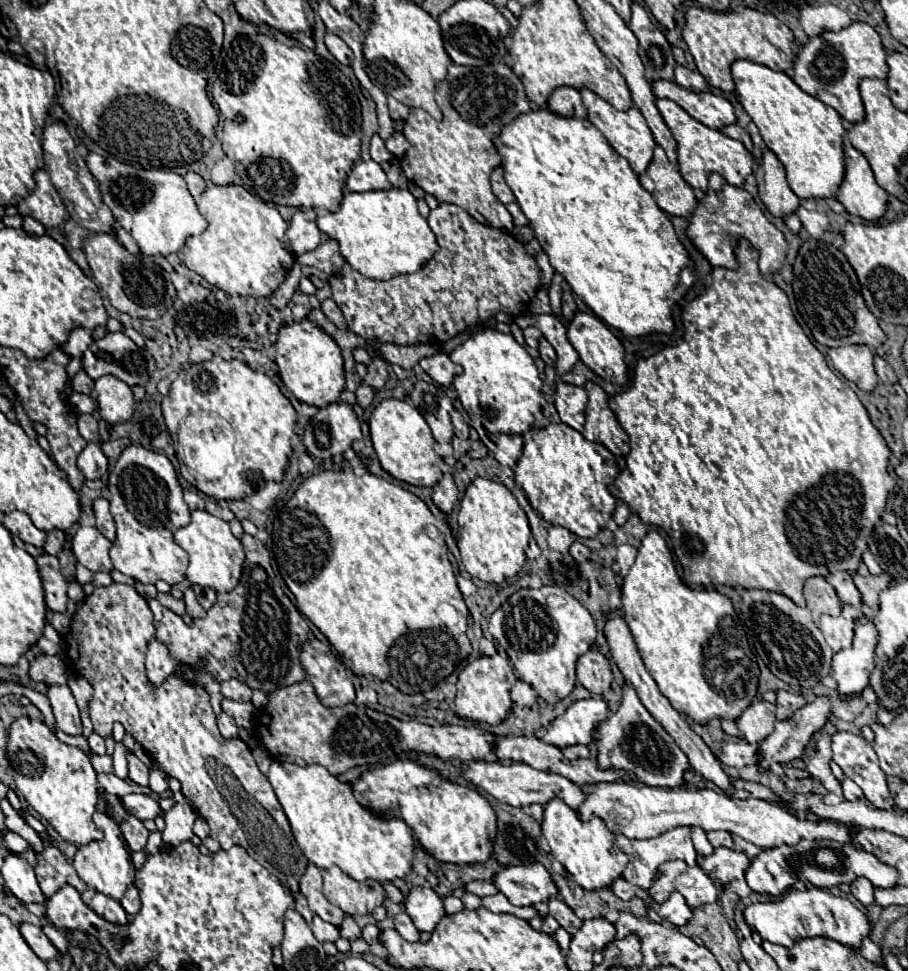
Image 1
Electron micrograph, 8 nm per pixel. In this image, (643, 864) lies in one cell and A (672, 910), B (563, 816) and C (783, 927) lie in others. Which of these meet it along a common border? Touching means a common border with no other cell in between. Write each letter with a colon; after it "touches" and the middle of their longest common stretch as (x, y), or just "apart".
A: apart
B: touches (623, 852)
C: apart

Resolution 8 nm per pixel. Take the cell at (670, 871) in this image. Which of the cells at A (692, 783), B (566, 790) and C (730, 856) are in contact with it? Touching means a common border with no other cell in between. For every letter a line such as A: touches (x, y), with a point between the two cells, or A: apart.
A: apart
B: apart
C: touches (710, 874)

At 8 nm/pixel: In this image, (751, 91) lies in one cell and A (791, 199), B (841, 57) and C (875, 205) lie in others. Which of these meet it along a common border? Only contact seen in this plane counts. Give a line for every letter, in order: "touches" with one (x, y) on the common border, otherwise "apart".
A: touches (785, 172)
B: touches (817, 98)
C: touches (843, 166)

